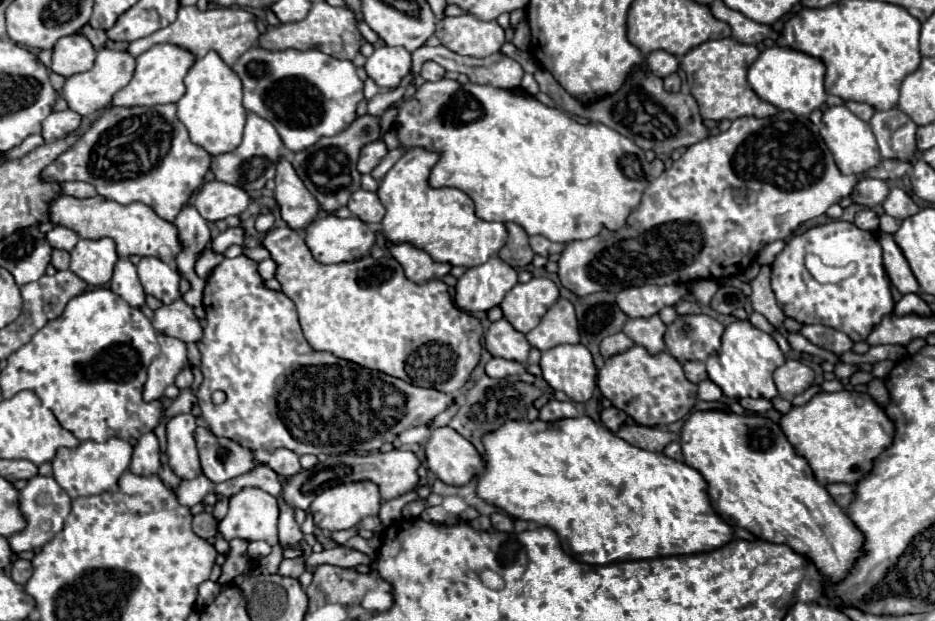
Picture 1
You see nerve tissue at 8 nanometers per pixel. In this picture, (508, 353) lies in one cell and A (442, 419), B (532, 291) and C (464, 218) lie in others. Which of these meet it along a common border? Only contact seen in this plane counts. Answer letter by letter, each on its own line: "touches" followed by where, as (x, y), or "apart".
A: apart
B: touches (513, 326)
C: apart

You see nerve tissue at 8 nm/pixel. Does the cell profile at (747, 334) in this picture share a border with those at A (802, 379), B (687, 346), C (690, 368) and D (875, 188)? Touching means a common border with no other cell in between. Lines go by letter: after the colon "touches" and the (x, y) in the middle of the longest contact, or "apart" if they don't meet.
A: touches (774, 379)
B: touches (719, 345)
C: touches (706, 369)
D: apart

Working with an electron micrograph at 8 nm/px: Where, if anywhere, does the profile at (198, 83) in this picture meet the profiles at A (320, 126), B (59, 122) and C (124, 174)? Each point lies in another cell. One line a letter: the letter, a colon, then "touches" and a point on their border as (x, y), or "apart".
A: touches (242, 88)
B: apart
C: touches (188, 133)

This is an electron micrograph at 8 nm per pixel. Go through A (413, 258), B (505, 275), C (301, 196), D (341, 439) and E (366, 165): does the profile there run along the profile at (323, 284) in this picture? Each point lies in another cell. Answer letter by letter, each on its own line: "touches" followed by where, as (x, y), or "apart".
A: touches (406, 275)
B: touches (461, 308)
C: touches (293, 229)
D: touches (355, 362)
E: apart

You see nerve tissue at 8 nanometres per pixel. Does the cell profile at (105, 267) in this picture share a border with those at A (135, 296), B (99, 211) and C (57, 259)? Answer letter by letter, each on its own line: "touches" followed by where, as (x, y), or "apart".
A: touches (113, 271)
B: touches (101, 238)
C: touches (69, 260)

